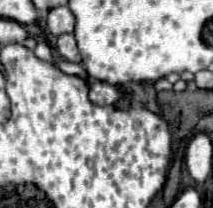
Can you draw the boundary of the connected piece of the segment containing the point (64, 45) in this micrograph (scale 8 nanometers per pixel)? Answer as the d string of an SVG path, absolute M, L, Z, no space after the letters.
M61 35L57 41L57 51L63 59L73 61L73 63L81 63L81 55L77 49L77 41L73 35Z

